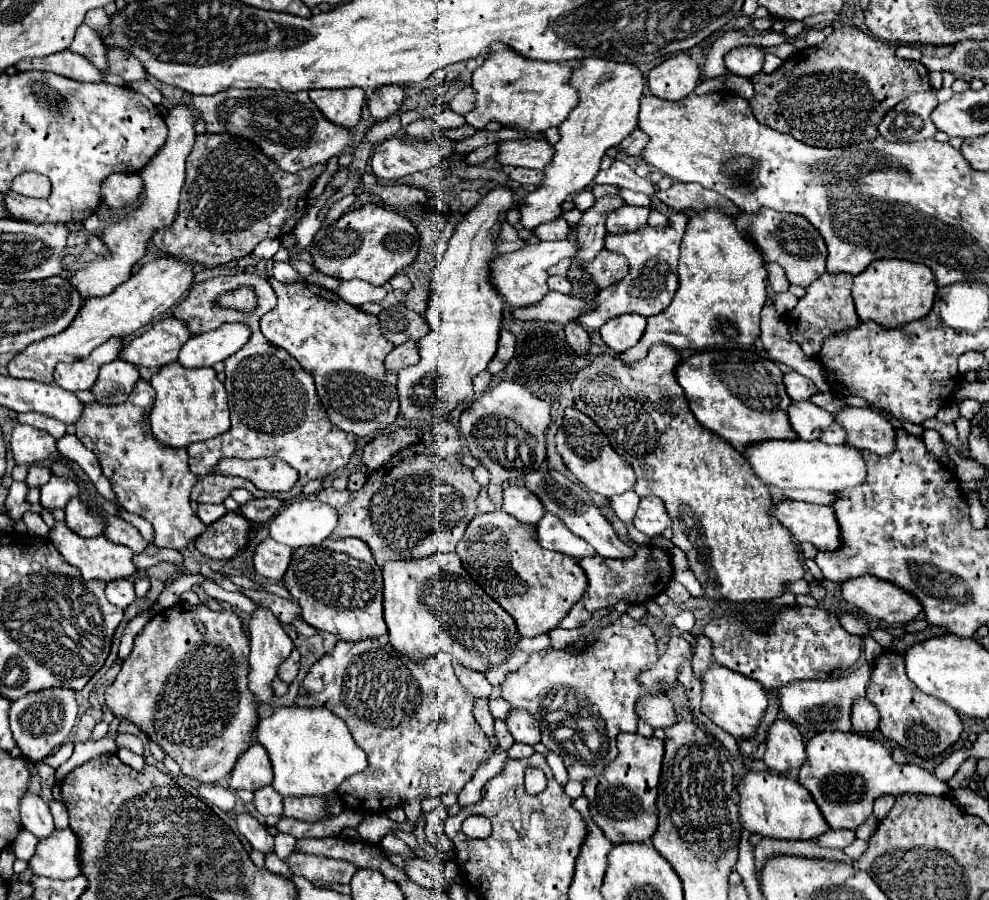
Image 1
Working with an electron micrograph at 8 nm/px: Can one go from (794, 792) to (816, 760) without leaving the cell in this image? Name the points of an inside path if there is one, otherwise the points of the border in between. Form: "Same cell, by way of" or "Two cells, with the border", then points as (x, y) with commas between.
Two cells, with the border (799, 780), (799, 783), (813, 796), (830, 829)

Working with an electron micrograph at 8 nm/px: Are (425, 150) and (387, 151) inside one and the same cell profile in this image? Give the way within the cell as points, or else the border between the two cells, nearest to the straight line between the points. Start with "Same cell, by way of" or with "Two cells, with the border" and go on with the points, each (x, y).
Same cell, by way of (408, 153)

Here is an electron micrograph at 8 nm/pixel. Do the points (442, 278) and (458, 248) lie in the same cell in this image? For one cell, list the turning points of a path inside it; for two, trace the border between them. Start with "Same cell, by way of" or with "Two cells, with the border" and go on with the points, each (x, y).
Same cell, by way of (448, 263)

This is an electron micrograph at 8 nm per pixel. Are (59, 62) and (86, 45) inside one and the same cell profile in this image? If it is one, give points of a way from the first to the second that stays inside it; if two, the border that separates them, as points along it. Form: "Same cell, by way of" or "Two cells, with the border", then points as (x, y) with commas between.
Two cells, with the border (69, 48), (73, 53), (80, 53), (82, 56), (87, 57), (104, 74)

